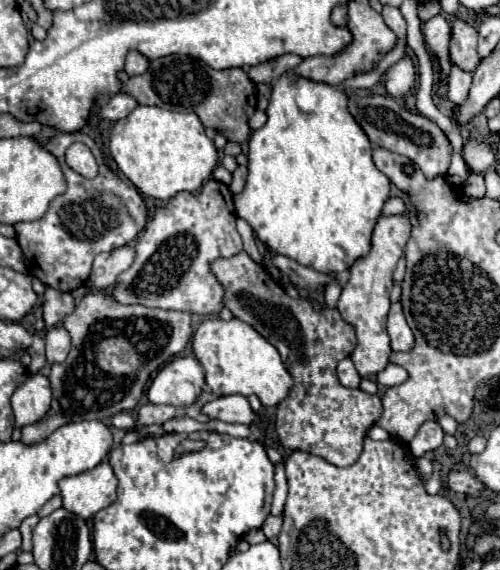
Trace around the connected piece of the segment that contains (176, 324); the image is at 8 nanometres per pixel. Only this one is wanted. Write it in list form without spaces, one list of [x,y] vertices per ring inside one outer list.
[[[88,291],[84,299],[76,305],[74,313],[64,319],[64,329],[72,337],[72,349],[64,363],[52,365],[50,371],[50,385],[52,385],[52,407],[46,413],[44,419],[40,419],[34,425],[26,425],[22,429],[22,441],[42,443],[56,427],[62,427],[66,423],[74,421],[86,421],[86,419],[108,419],[120,411],[130,411],[136,407],[136,403],[142,397],[144,385],[148,383],[150,375],[164,365],[172,355],[178,355],[192,335],[190,325],[190,313],[186,311],[164,311],[164,309],[150,309],[144,305],[120,305],[110,295],[102,295],[100,291]]]

